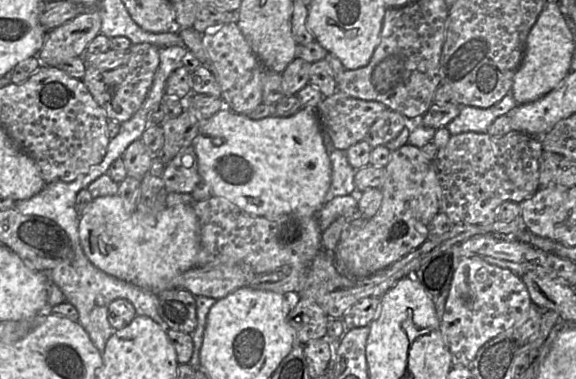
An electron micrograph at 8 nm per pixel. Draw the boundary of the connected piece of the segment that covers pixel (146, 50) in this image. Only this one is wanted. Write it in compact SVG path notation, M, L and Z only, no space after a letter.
M150 43L132 44L126 63L112 70L87 66L82 81L96 102L105 110L107 118L123 123L132 118L144 103L159 65L160 48Z

